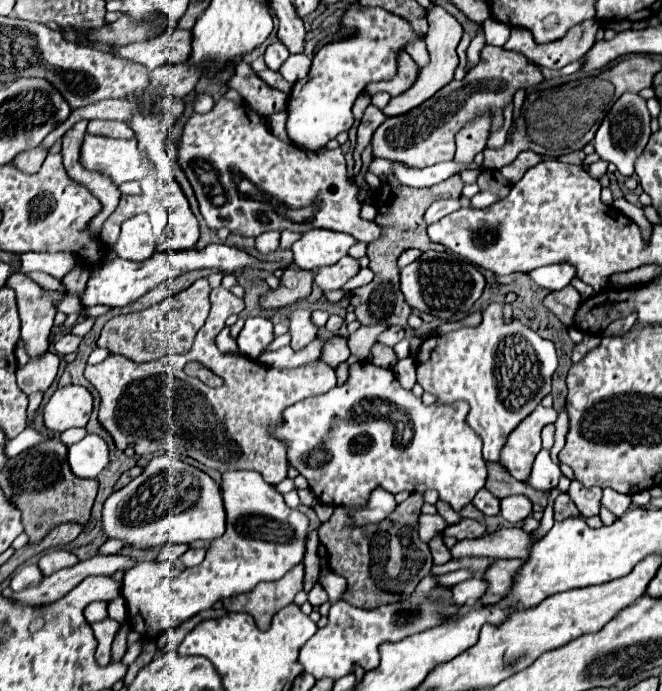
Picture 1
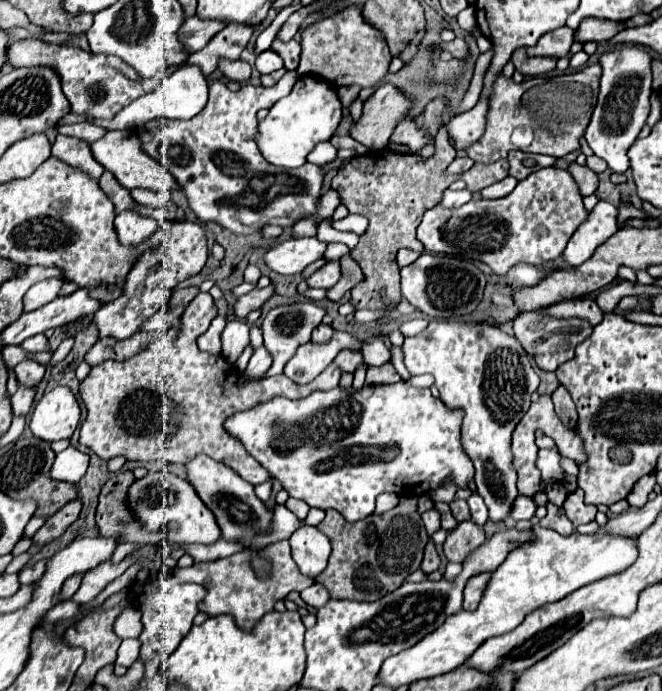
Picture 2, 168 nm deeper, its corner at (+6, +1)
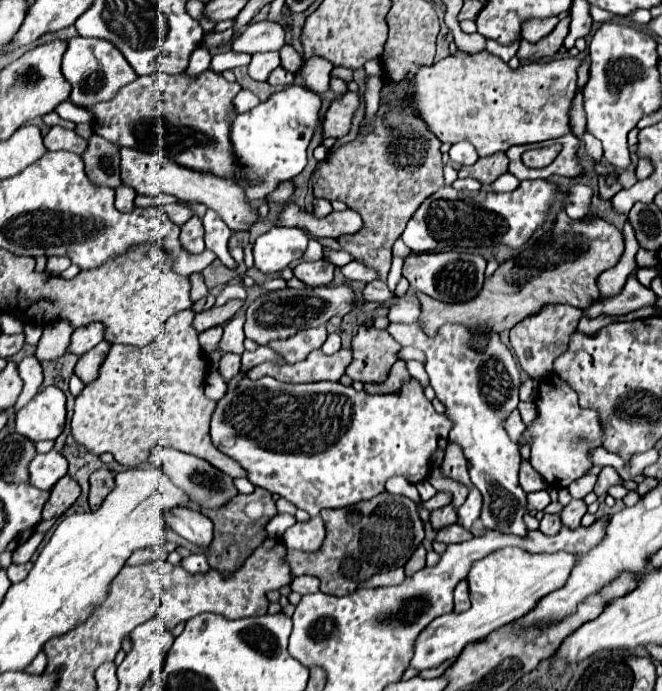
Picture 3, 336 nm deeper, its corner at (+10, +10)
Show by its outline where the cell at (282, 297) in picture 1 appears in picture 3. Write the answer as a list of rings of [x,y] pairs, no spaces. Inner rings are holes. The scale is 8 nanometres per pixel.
[[[229,300],[227,304],[223,306],[213,306],[209,310],[203,310],[197,314],[195,318],[195,328],[197,332],[203,332],[207,328],[213,328],[213,326],[219,326],[219,324],[225,324],[229,318],[233,318],[233,314],[243,306],[243,300]]]

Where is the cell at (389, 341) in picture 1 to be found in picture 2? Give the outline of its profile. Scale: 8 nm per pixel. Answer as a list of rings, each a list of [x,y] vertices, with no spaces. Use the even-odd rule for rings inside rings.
[[[335,333],[333,339],[329,343],[323,343],[323,345],[305,343],[285,363],[285,375],[295,383],[305,385],[305,383],[313,381],[335,359],[335,355],[341,349],[361,347],[361,345],[363,343],[351,333]]]

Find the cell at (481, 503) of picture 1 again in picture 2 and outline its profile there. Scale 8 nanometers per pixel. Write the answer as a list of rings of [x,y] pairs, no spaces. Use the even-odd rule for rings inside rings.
[[[473,493],[473,495],[467,499],[467,503],[469,503],[469,507],[471,507],[471,521],[477,523],[477,525],[485,525],[485,521],[487,521],[487,507],[485,507],[483,499],[481,499],[477,493]]]

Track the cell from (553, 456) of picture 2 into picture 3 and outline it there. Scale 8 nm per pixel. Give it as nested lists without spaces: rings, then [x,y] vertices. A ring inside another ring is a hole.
[[[549,374],[549,378],[539,384],[539,398],[535,404],[537,418],[531,426],[527,426],[521,444],[531,442],[531,466],[545,478],[549,486],[567,488],[575,478],[581,478],[591,468],[587,452],[595,446],[601,446],[597,412],[583,410],[577,402],[575,390],[555,374]]]

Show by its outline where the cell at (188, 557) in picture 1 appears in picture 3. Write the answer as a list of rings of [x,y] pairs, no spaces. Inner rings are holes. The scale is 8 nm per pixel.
[[[191,554],[187,558],[181,560],[181,566],[185,566],[185,570],[189,572],[201,572],[201,570],[209,570],[209,564],[205,562],[203,554]]]

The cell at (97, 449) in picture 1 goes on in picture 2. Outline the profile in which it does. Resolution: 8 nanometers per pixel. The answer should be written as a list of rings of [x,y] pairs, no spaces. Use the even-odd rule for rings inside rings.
[[[67,447],[65,451],[55,455],[55,463],[51,467],[51,479],[53,481],[67,481],[67,483],[79,483],[79,479],[85,475],[89,465],[89,457],[75,447]]]

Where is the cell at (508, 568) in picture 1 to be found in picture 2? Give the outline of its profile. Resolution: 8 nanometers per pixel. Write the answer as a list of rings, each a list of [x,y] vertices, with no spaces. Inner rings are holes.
[[[483,573],[483,575],[475,575],[473,579],[467,581],[465,585],[465,591],[463,591],[463,609],[465,611],[475,611],[479,601],[481,601],[481,595],[487,587],[487,581],[489,581],[489,573]]]

